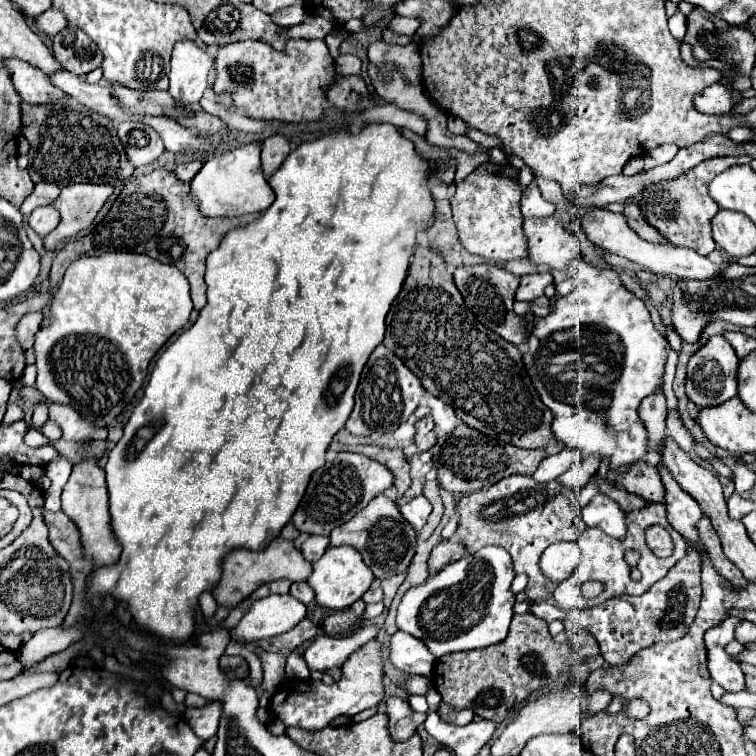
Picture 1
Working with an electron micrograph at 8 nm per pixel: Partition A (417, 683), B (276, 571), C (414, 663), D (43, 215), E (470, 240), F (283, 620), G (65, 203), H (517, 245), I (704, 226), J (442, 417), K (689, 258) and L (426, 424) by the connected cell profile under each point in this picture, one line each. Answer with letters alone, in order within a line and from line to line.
A
B
C
D
E H
F
G
I
J
K
L

